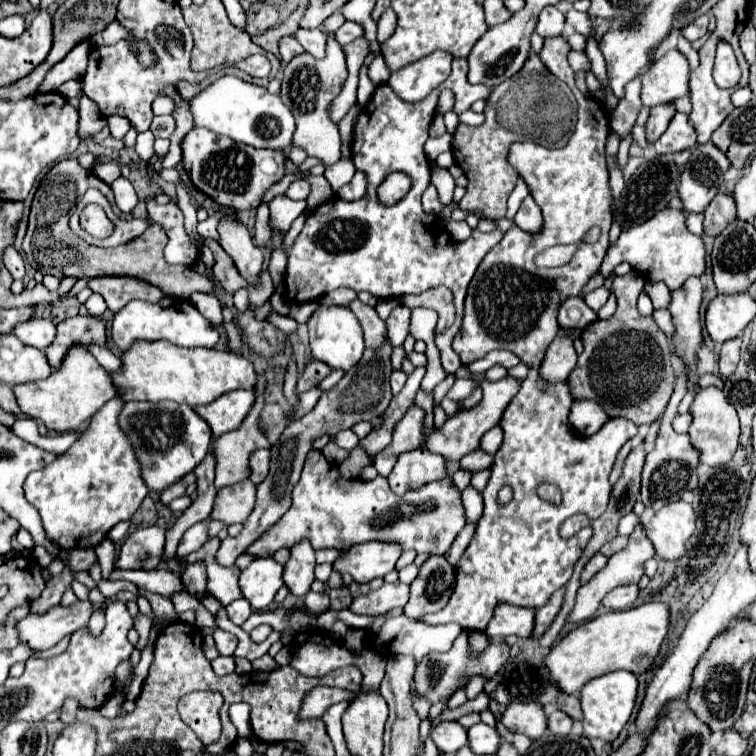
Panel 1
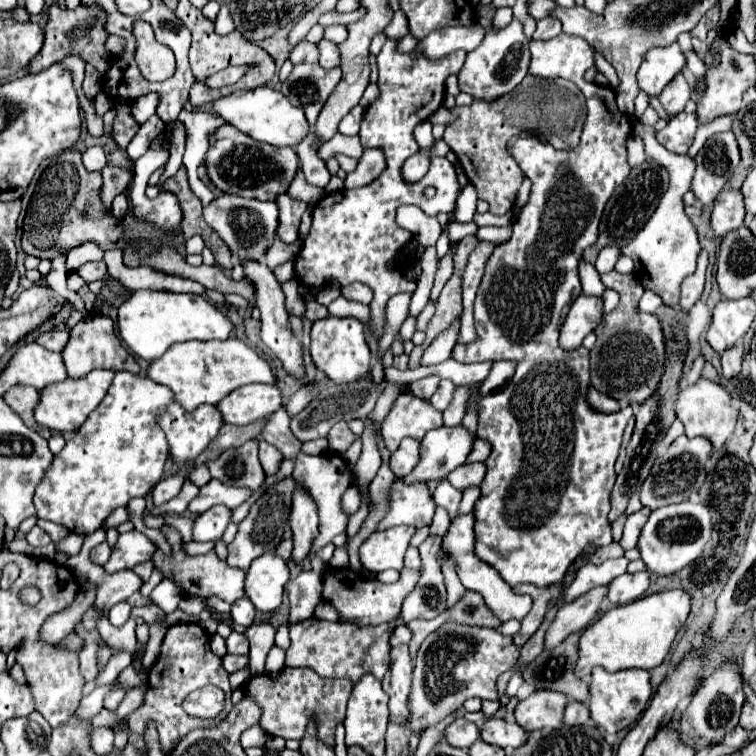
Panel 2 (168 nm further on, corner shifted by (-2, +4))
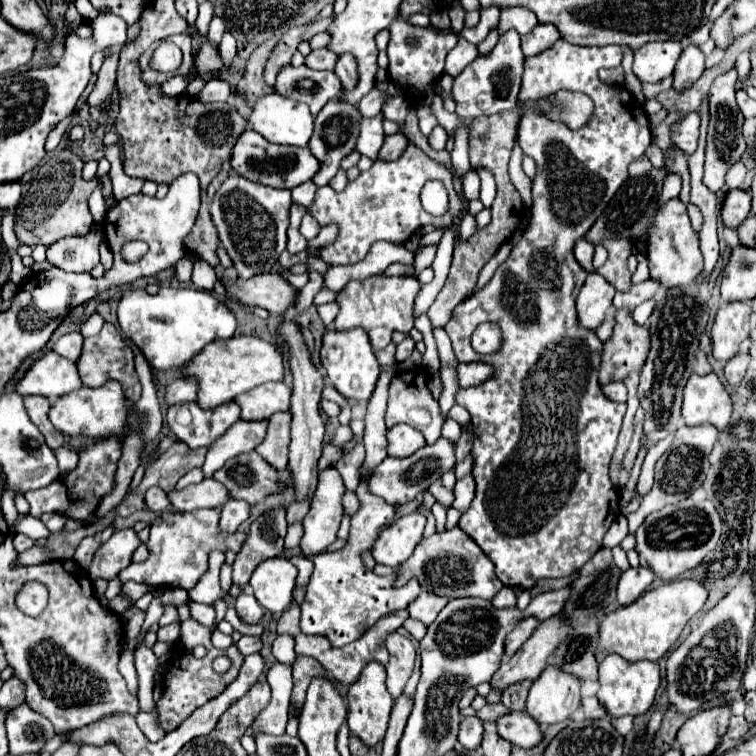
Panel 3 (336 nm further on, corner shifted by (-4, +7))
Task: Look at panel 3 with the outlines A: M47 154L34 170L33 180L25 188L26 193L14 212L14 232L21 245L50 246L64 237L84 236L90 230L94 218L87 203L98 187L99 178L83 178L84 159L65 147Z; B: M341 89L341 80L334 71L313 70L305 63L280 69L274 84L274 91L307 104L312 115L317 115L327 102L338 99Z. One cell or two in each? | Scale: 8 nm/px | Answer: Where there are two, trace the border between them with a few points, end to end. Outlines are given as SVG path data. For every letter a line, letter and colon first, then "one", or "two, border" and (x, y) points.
A: one
B: one

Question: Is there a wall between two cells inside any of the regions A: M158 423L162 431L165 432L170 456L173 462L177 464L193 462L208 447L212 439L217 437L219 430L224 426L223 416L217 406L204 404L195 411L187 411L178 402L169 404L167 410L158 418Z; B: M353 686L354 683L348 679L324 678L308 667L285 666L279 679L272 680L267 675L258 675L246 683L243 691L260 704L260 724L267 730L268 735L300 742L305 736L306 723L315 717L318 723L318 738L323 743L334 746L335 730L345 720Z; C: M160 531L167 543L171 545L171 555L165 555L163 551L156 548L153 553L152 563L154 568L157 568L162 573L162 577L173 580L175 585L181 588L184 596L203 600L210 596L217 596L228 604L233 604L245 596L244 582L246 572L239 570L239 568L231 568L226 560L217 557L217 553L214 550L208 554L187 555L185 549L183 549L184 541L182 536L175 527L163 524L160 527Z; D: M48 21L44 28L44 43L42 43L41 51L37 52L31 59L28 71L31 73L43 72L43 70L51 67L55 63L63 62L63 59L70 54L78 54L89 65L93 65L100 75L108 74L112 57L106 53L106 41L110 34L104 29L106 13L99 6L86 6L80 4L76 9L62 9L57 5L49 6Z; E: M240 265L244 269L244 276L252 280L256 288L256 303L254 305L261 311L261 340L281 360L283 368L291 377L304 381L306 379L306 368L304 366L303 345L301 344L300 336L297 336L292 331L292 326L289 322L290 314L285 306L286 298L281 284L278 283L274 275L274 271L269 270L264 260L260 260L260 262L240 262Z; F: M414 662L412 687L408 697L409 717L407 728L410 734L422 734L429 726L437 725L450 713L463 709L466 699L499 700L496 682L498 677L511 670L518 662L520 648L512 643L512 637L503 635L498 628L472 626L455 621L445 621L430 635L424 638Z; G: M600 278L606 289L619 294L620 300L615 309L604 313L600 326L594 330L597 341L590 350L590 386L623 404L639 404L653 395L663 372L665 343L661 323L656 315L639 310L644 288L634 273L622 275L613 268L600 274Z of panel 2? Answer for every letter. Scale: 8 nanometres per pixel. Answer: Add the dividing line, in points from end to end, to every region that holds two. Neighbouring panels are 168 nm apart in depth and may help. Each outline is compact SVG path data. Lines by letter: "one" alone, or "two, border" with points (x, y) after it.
A: one
B: one
C: one
D: one
E: one
F: one
G: one

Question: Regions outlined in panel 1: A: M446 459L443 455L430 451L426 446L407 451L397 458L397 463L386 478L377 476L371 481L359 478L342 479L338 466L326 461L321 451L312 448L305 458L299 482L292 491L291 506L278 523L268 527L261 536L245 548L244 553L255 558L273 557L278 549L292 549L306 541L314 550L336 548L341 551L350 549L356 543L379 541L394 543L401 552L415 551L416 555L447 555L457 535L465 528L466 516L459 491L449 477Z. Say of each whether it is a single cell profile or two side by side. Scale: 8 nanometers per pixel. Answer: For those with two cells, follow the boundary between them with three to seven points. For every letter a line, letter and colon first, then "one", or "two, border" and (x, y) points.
A: two, border (448, 477), (433, 480), (401, 494), (396, 493), (389, 487), (387, 478)

